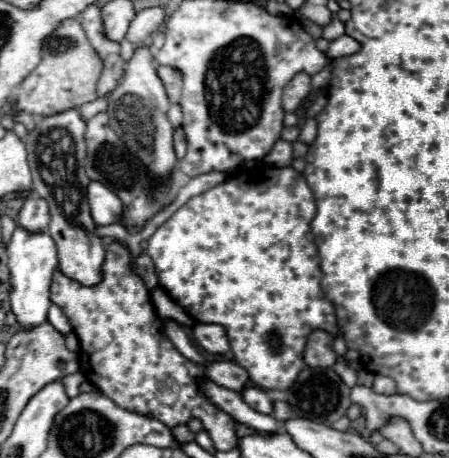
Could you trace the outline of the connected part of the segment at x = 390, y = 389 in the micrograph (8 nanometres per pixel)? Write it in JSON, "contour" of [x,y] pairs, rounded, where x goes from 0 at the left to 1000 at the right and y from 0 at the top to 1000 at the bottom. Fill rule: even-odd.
{"contour":[[[840,819],[840,823],[835,823],[831,849],[835,849],[840,858],[857,858],[857,862],[884,858],[884,854],[880,854],[880,832],[875,832],[871,823],[857,823],[857,819]]]}

